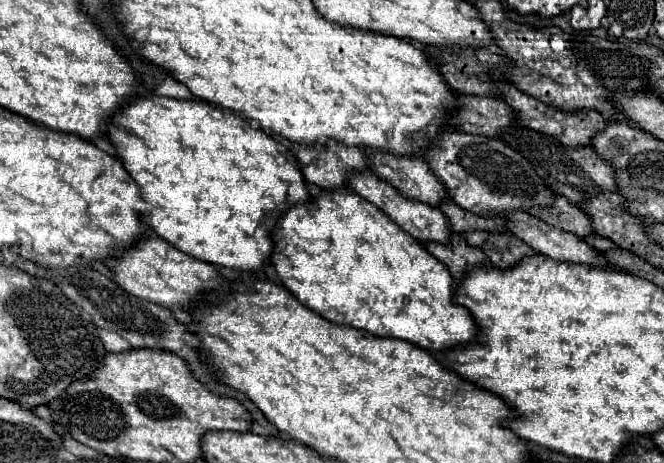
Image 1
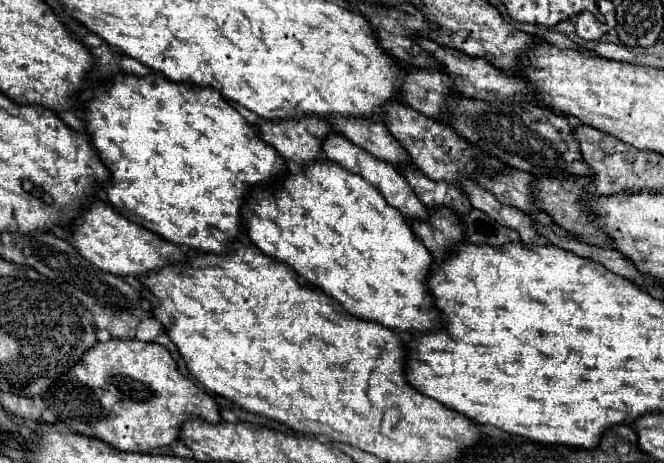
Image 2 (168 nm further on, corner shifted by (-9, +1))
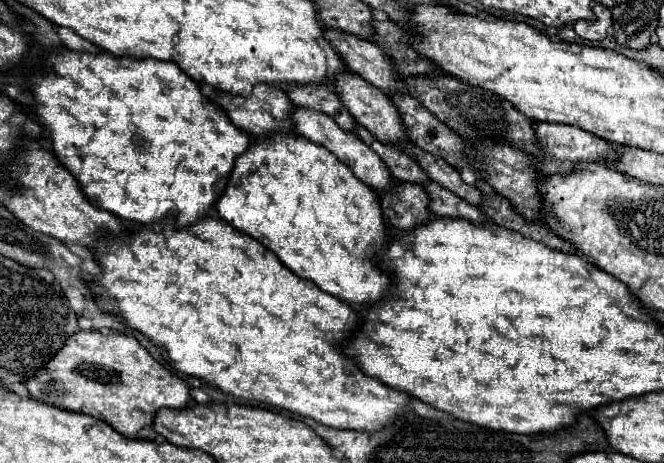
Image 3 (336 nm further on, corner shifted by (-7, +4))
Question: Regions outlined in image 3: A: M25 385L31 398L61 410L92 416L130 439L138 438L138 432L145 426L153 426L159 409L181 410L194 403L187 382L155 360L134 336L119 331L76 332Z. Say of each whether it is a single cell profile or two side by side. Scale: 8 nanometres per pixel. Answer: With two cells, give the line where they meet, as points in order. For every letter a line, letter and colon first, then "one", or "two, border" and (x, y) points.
A: one

